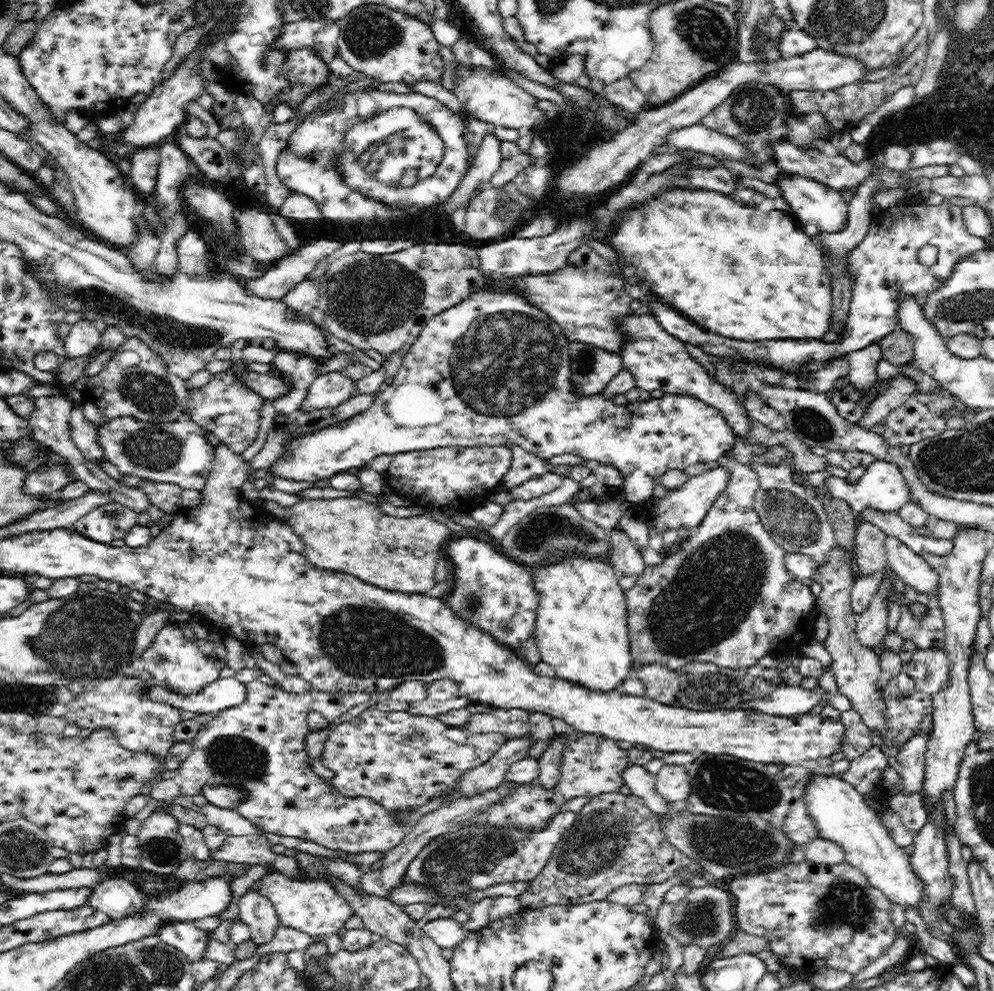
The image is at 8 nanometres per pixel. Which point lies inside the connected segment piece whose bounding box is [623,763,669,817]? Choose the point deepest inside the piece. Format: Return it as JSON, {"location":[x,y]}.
{"location":[641,783]}

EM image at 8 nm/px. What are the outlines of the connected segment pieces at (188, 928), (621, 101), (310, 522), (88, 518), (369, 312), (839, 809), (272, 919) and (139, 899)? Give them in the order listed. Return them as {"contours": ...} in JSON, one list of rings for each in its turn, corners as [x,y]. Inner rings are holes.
{"contours":[[[[192,921],[168,923],[160,927],[158,936],[165,942],[180,950],[187,961],[204,961],[206,952],[206,931],[197,928]]],[[[629,77],[606,85],[600,93],[606,100],[609,100],[610,104],[616,104],[633,113],[639,113],[650,107],[646,96],[638,90]]],[[[359,497],[304,499],[288,508],[267,500],[262,508],[294,529],[304,541],[305,556],[318,568],[348,572],[368,580],[368,584],[396,592],[424,595],[434,586],[434,570],[443,557],[442,546],[453,533],[431,516],[390,516]]],[[[114,497],[77,520],[73,528],[90,540],[109,544],[112,540],[123,539],[128,530],[137,525],[137,518],[138,512],[120,504]]],[[[421,243],[412,245],[406,250],[401,252],[388,254],[388,255],[370,255],[364,252],[356,252],[356,254],[350,254],[347,256],[342,256],[338,260],[334,260],[332,264],[327,267],[327,272],[322,276],[320,280],[320,300],[318,302],[318,308],[324,313],[324,325],[328,332],[334,335],[336,338],[343,340],[344,342],[350,343],[356,348],[362,349],[364,351],[372,350],[379,352],[384,357],[391,355],[392,353],[404,354],[415,340],[419,337],[420,332],[424,329],[424,326],[428,326],[428,321],[436,314],[458,304],[464,300],[469,294],[476,291],[484,290],[489,287],[489,277],[488,274],[484,273],[483,266],[480,265],[480,257],[478,257],[478,249],[469,247],[468,245],[463,245],[460,243]]],[[[812,776],[805,789],[804,800],[807,804],[809,816],[813,819],[814,825],[819,832],[819,836],[833,843],[839,844],[845,852],[845,861],[863,872],[874,888],[879,888],[887,899],[894,904],[899,904],[906,908],[916,908],[920,906],[924,898],[924,883],[913,871],[909,850],[900,848],[890,836],[888,828],[883,825],[879,814],[868,807],[867,800],[842,777],[824,778],[824,776]]],[[[258,890],[247,891],[237,900],[239,920],[245,922],[251,930],[251,939],[256,946],[269,943],[274,938],[275,930],[282,925],[274,905],[269,898],[262,896]]],[[[108,871],[108,878],[101,880],[87,898],[87,904],[106,912],[112,921],[126,917],[130,913],[140,912],[148,896],[137,889],[137,886],[126,880],[116,871]]]]}

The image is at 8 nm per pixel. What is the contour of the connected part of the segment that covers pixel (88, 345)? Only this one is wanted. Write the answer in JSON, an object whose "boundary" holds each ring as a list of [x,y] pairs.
{"boundary":[[[80,319],[72,326],[70,334],[64,338],[65,357],[76,358],[89,355],[101,344],[101,333],[92,321]]]}

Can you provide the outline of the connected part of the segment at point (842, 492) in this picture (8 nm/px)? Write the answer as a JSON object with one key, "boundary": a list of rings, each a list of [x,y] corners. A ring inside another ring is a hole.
{"boundary":[[[874,460],[866,468],[863,476],[860,476],[855,484],[850,484],[848,480],[829,476],[824,482],[830,496],[845,500],[850,508],[860,516],[861,512],[871,508],[878,512],[899,513],[899,510],[907,503],[912,501],[910,486],[905,481],[906,478],[902,475],[900,469],[895,464],[884,462],[883,460]]]}

